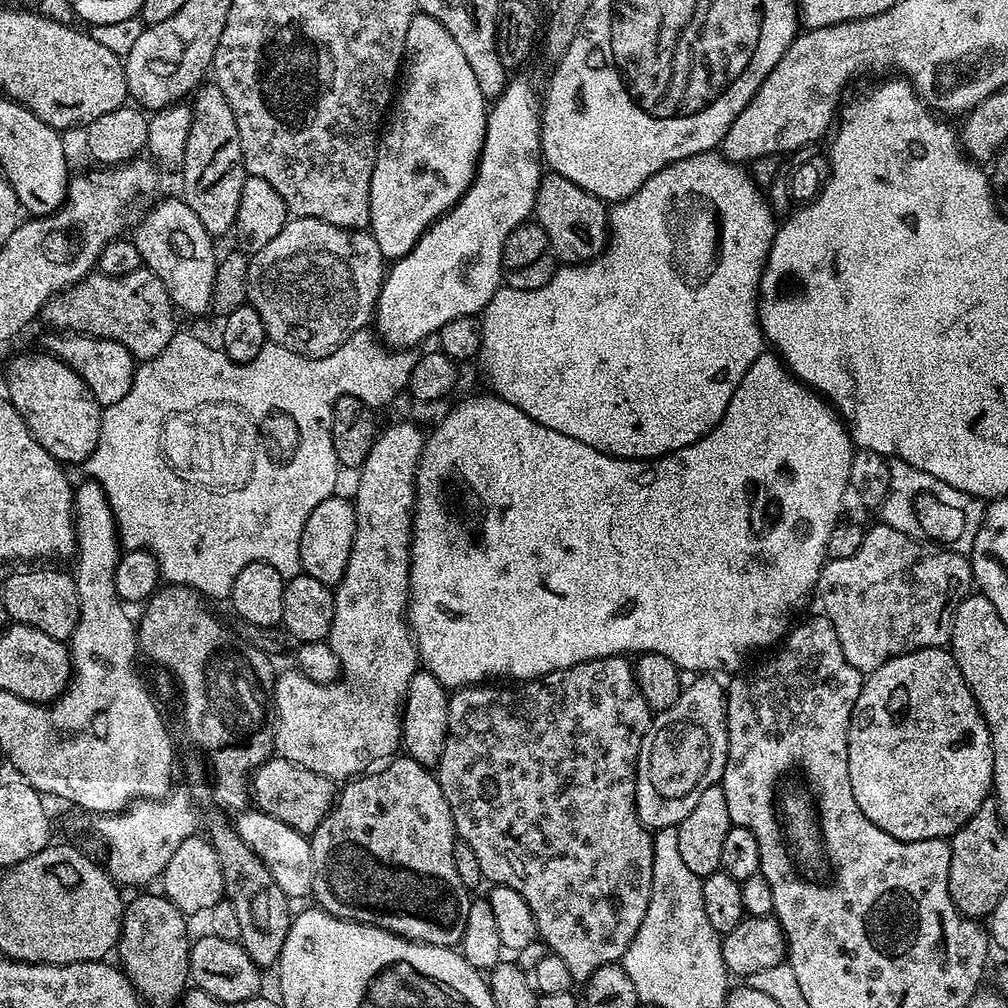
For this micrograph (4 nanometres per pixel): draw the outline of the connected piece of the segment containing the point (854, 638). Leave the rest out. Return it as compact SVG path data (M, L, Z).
M876 522L873 528L869 527L862 538L862 546L850 558L838 558L837 560L828 560L824 568L820 571L820 577L814 589L815 595L820 595L820 604L823 615L827 616L830 623L834 626L834 634L838 634L838 642L842 646L842 654L846 654L846 662L854 666L862 674L867 674L878 670L890 658L901 656L907 652L917 652L923 648L943 648L952 638L952 619L958 610L958 606L973 591L974 577L972 566L967 555L959 552L952 552L949 548L942 548L934 544L926 544L919 540L912 540L906 534L894 530L889 524Z

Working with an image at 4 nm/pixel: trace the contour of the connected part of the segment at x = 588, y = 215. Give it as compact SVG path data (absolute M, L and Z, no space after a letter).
M554 171L541 175L534 220L542 226L542 230L546 230L546 238L557 261L564 264L585 264L599 256L610 239L608 214L605 201L582 190L582 186L574 186L570 178L562 178Z

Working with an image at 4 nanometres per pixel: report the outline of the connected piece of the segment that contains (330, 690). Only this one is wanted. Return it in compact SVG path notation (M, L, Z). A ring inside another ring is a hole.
M392 424L385 432L383 429L377 435L376 441L370 446L370 454L366 454L366 462L358 470L360 481L356 484L356 496L354 495L354 503L356 505L354 546L350 550L350 562L346 562L346 574L334 588L336 597L334 610L336 613L334 614L334 622L330 626L330 634L326 641L338 658L342 678L337 680L335 684L319 684L310 678L306 678L299 670L291 670L292 672L284 672L281 676L279 673L274 680L275 755L279 759L294 762L306 770L314 770L314 774L322 774L333 782L347 782L361 774L367 773L373 766L393 759L402 748L402 705L404 696L408 693L412 675L418 671L416 641L412 638L412 629L408 627L408 567L412 565L412 510L416 507L416 471L422 458L425 439L425 429L420 429L416 424Z

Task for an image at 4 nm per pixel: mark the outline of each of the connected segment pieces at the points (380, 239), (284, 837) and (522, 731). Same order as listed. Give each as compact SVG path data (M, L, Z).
M417 14L410 22L410 30L406 30L402 79L394 96L394 107L378 140L376 165L370 182L368 228L385 261L402 259L429 226L460 201L476 175L480 151L484 149L485 123L486 101L482 90L478 90L474 70L470 70L458 42L450 38L446 26L434 18Z
M245 810L235 817L234 827L236 833L262 858L262 862L274 874L274 882L282 886L282 894L288 896L289 901L296 902L303 896L312 896L314 886L314 854L312 841L307 835L294 826L286 826L277 816L271 816L259 810Z
M624 656L598 658L578 666L554 670L537 680L504 686L508 688L496 687L500 686L469 686L455 689L449 695L446 750L442 750L442 758L434 775L442 786L442 794L446 794L457 837L474 850L483 879L488 882L492 880L493 885L516 890L525 899L533 912L536 931L545 949L566 962L573 981L583 982L594 974L594 970L623 961L634 934L638 934L638 926L642 926L642 918L646 918L646 906L650 906L654 870L653 833L644 827L636 813L636 763L642 738L652 724L654 713L646 698L642 698L633 661Z

